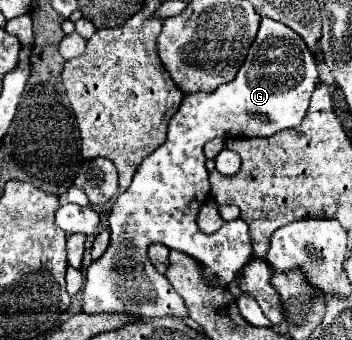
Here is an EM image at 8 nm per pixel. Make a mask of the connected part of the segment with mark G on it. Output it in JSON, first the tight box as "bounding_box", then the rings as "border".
{"bounding_box":[83,18,317,320],"border":[[[261,18],[261,26],[259,26],[259,32],[257,32],[257,38],[255,38],[255,42],[251,44],[249,54],[247,54],[245,62],[241,64],[237,76],[235,76],[231,82],[219,86],[215,92],[195,92],[195,94],[187,94],[187,96],[183,98],[179,110],[177,110],[177,112],[171,116],[171,120],[169,120],[169,126],[167,126],[167,140],[165,140],[165,142],[163,142],[153,154],[149,154],[149,156],[139,164],[139,168],[137,168],[137,172],[135,172],[135,176],[133,176],[131,186],[129,186],[125,192],[121,192],[119,198],[115,200],[113,210],[111,210],[111,216],[109,216],[111,244],[109,244],[107,252],[105,252],[97,262],[93,262],[93,264],[87,268],[87,274],[85,274],[85,284],[83,284],[83,312],[87,312],[87,314],[99,314],[99,312],[127,312],[127,314],[141,316],[143,320],[156,317],[162,318],[165,316],[173,316],[177,318],[188,317],[189,312],[187,308],[185,308],[185,304],[183,304],[183,298],[171,288],[169,280],[167,280],[164,275],[157,272],[157,270],[153,270],[153,266],[151,266],[151,262],[149,262],[149,258],[147,258],[147,248],[149,248],[151,244],[155,244],[155,242],[159,242],[159,244],[167,244],[167,246],[173,248],[173,250],[179,250],[179,252],[183,252],[183,254],[193,256],[197,262],[201,262],[201,264],[207,268],[207,270],[203,270],[205,274],[211,274],[211,278],[219,278],[219,284],[221,284],[221,286],[227,286],[227,284],[229,284],[229,282],[231,282],[231,280],[233,280],[233,278],[235,278],[235,276],[237,276],[237,274],[249,264],[249,262],[251,262],[251,258],[253,258],[253,248],[251,248],[248,232],[249,226],[247,226],[247,223],[241,218],[225,222],[216,234],[203,234],[203,232],[199,230],[199,226],[197,226],[197,212],[199,212],[201,204],[209,198],[209,192],[211,192],[211,188],[209,188],[209,172],[207,172],[207,168],[205,168],[203,144],[205,144],[207,140],[211,140],[211,138],[269,138],[269,136],[273,136],[273,134],[279,132],[279,130],[285,130],[285,128],[297,128],[297,126],[301,124],[305,112],[307,112],[309,98],[311,98],[311,94],[313,94],[315,88],[317,88],[317,62],[315,62],[315,56],[311,54],[311,50],[307,48],[307,44],[303,42],[303,38],[301,38],[299,34],[295,34],[291,28],[287,28],[285,24],[279,24],[277,20]]]}

